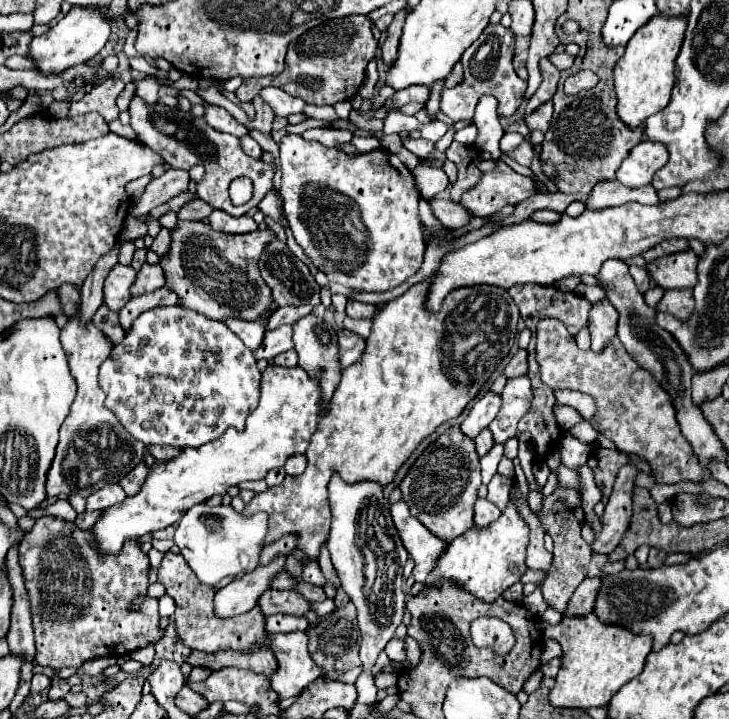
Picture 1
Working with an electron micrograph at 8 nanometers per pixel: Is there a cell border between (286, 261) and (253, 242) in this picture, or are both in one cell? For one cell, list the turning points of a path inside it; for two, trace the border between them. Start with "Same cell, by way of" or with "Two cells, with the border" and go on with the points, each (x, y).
Two cells, with the border (273, 301), (270, 287), (262, 280), (258, 260), (262, 252), (264, 252), (264, 248), (270, 242), (277, 239)

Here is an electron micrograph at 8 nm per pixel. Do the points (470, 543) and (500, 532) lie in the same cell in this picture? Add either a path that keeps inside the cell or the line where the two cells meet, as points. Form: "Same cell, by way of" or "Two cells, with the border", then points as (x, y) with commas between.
Same cell, by way of (474, 547)

